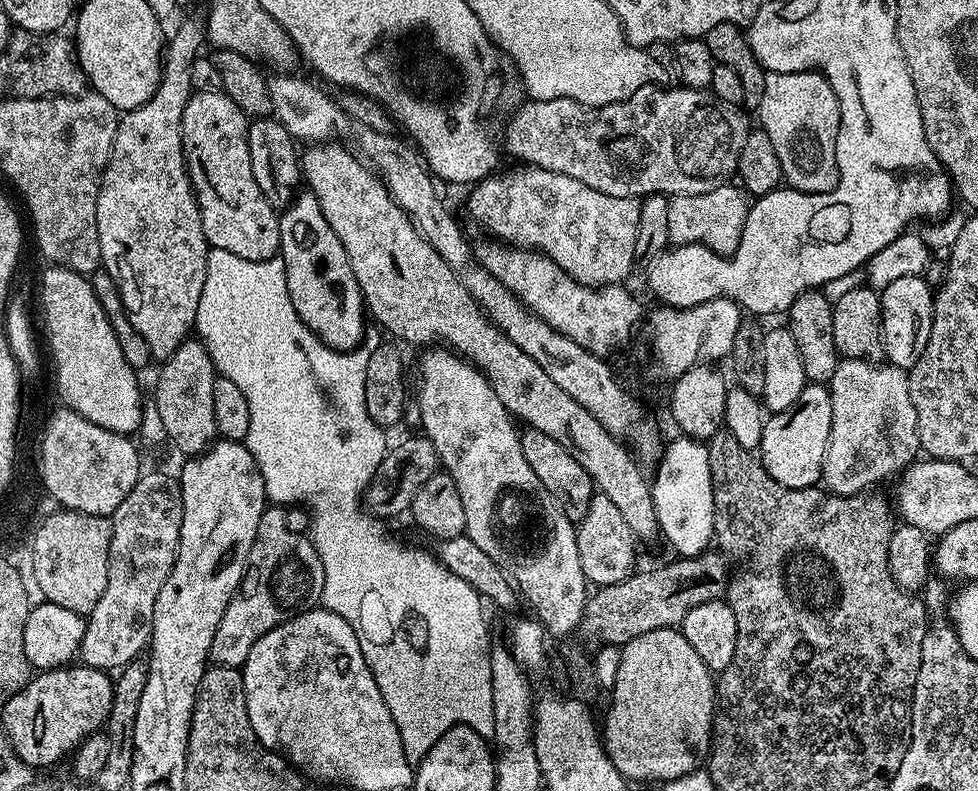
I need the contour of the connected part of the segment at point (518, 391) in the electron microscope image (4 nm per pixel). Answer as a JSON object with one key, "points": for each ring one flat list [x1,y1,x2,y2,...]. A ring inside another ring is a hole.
{"points":[[339,143,305,147,308,149,303,149,302,152,302,176,306,181,307,191,313,192,318,198,318,206,322,206,326,222,330,222,330,230,338,234,338,242,342,242,346,258,350,258,354,278,358,278,358,286,364,295,364,303,371,319,373,316,385,333,388,331,390,335,397,336,392,337,397,341,405,340,408,344,424,344,423,346,443,342,450,346,451,351,463,356,487,378,511,417,520,422,525,420,523,423,534,430,542,430,542,434,554,438,554,442,564,445,576,457,586,474,590,474,599,495,610,498,610,502,618,506,626,526,630,526,637,541,644,542,655,536,659,537,660,523,654,510,652,485,649,477,644,477,643,470,636,465,637,457,617,437,610,435,598,418,578,406,578,402,574,402,574,398,570,398,566,390,561,390,546,375,546,370,542,370,542,366,538,366,538,362,530,358,530,354,518,350,518,346,514,346,514,342,504,336,466,290,457,272,444,261,442,254,438,254,438,250,416,229,412,219,400,209,379,175,355,151,347,152,336,144]]}

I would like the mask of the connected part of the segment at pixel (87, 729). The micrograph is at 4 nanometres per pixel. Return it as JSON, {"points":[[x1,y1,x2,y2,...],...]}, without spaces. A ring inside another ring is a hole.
{"points":[[65,666,49,668,33,675,28,684,2,709,4,724,2,731,8,736,13,750,33,770,44,768,47,764,56,764,60,759,67,757,80,741,99,732,108,723,108,715,114,698,113,677,105,669,91,666]]}

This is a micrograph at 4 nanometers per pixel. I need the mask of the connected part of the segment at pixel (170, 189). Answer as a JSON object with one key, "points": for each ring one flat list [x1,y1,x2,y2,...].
{"points":[[203,19,184,20,176,28,176,33,166,40,166,47,162,53,162,67,160,70,160,81,154,90,154,94,142,106,134,110,123,113,119,117,120,125,114,134,114,146,108,159,108,164,104,168,104,177,100,180,98,190,98,246,100,247,101,265,116,280,118,290,122,294,122,302,126,306,126,314,130,318,134,330,146,338,146,346,150,346,150,354,153,361,163,362,169,360,182,346,184,340,189,339,190,333,196,327,196,315,198,314,198,298,202,298,202,286,206,282,206,262,210,245,202,230,202,218,200,217,200,207,196,201,196,196,192,192,192,180,188,177,188,167,184,161,184,147,182,146,182,110,186,110,186,102,193,94,193,86,190,82,190,68,194,62,202,55,202,49,206,44,206,24]]}

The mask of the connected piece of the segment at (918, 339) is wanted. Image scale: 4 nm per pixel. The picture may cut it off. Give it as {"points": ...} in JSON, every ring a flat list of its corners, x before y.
{"points":[[923,275,898,278,880,292,880,305,882,306,884,360,896,368,910,370,916,365,918,358,922,358,922,350,926,350,926,342,930,342,930,326,934,314,934,289,924,280]]}

